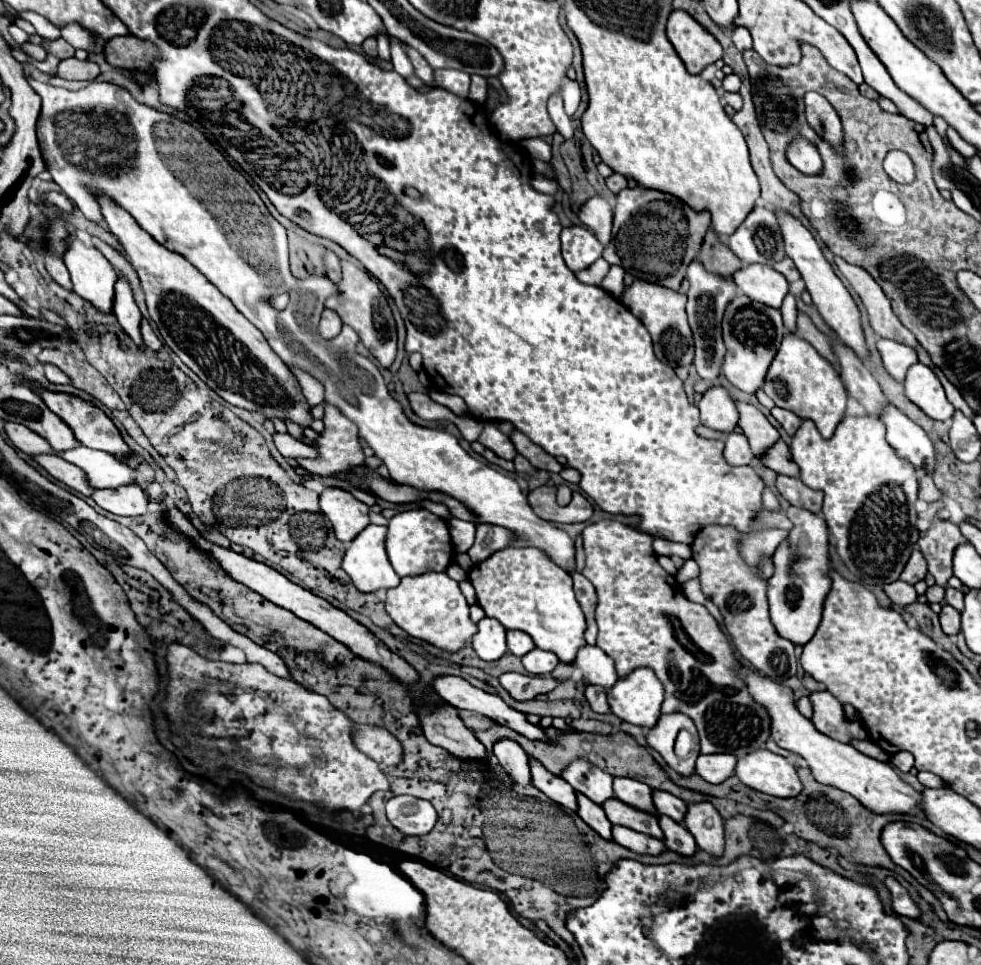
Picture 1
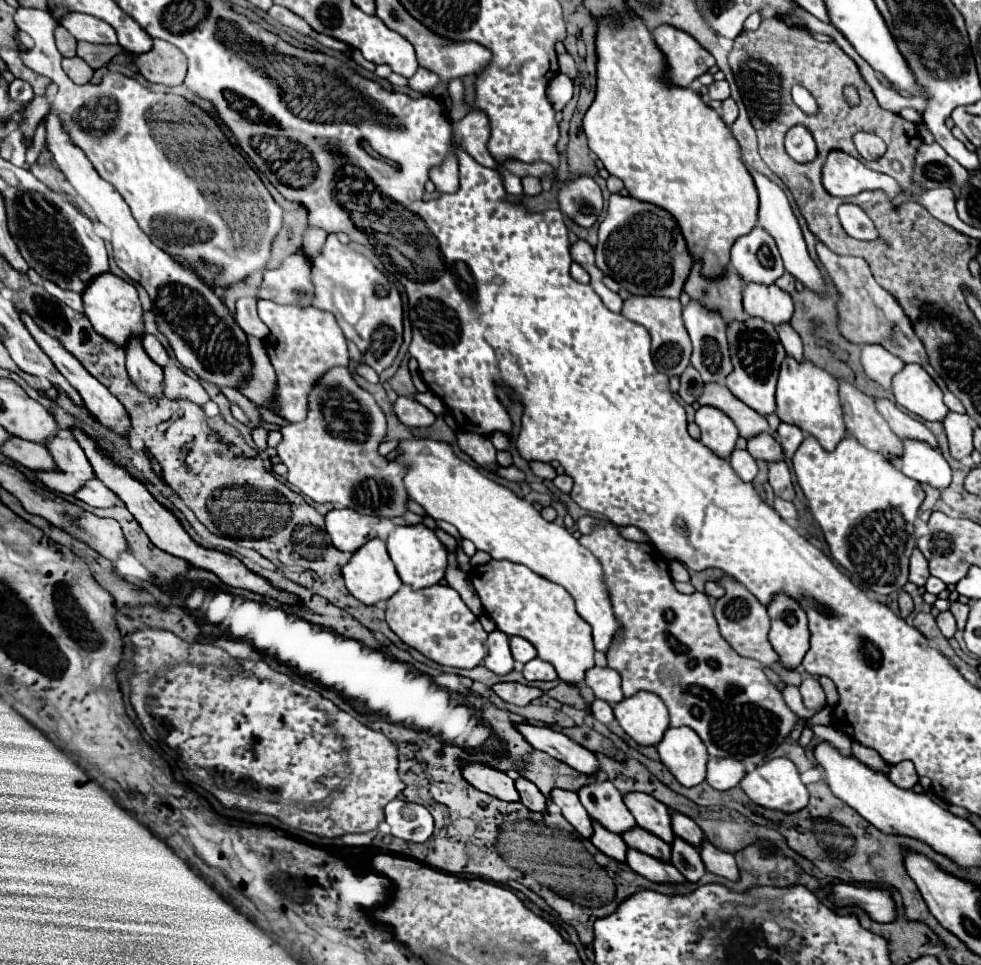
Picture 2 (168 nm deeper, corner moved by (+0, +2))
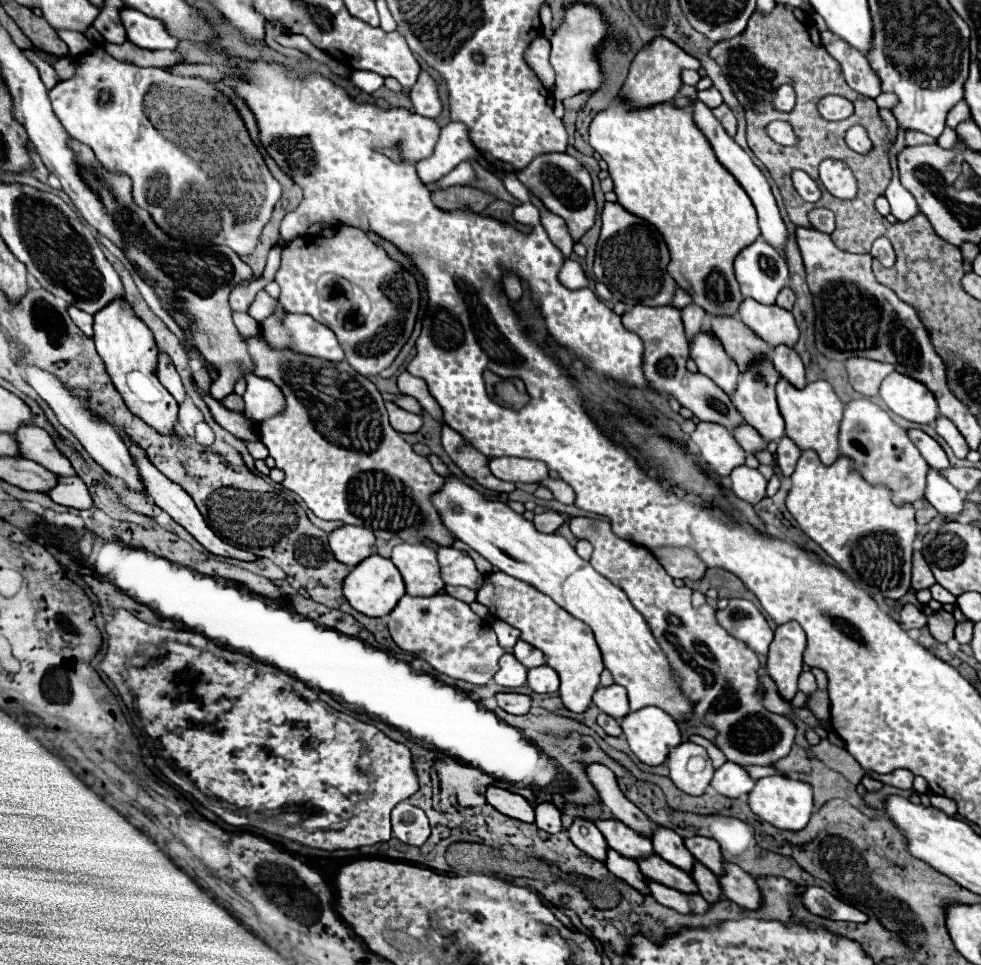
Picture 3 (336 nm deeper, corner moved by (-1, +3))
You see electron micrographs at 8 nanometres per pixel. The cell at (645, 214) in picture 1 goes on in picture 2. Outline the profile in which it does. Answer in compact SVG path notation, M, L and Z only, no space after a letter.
M614 193L608 201L608 213L598 229L596 265L616 279L632 295L680 297L682 285L692 269L692 253L676 219L654 203L636 201L630 195Z

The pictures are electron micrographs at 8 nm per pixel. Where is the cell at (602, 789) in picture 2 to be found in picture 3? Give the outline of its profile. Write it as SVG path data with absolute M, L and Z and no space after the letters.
M597 820L597 828L609 842L609 848L629 860L641 860L655 854L649 840L641 840L637 832L629 832L619 820Z

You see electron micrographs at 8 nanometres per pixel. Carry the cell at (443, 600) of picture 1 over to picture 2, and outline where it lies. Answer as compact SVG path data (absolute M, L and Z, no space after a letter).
M436 583L424 589L402 585L388 599L386 623L406 645L418 649L424 657L440 665L470 669L480 665L486 655L482 645L482 641L486 639L486 631L482 629L478 617L460 599L458 591L446 583Z

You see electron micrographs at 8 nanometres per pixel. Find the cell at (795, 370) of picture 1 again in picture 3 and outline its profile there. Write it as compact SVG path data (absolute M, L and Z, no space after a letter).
M779 380L775 392L777 392L779 412L785 420L785 436L791 438L799 446L799 450L815 450L825 466L833 464L839 458L837 436L843 418L843 404L833 392L831 384L817 380L813 384L807 384L803 390L797 390L787 380Z

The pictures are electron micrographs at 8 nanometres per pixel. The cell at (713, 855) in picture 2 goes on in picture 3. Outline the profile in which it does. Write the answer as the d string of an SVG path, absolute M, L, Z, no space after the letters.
M725 862L725 870L727 870L727 874L719 878L723 894L745 910L761 908L763 894L761 894L761 888L757 886L757 882L753 880L753 876L749 876L747 872L741 872L741 868L737 868L735 864L729 864L729 862Z

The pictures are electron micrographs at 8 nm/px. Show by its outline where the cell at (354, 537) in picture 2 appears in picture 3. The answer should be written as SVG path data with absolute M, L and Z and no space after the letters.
M343 526L329 534L329 544L335 560L347 566L357 566L365 558L377 554L373 532L357 526Z

